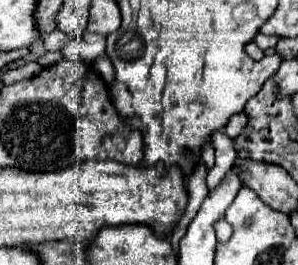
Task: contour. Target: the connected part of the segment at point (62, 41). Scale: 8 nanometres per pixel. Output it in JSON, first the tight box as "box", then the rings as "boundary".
{"box":[43,30,69,52],"boundary":[[[53,30],[51,34],[47,34],[47,38],[43,38],[43,44],[49,52],[59,52],[67,42],[69,42],[69,38],[59,30]]]}

